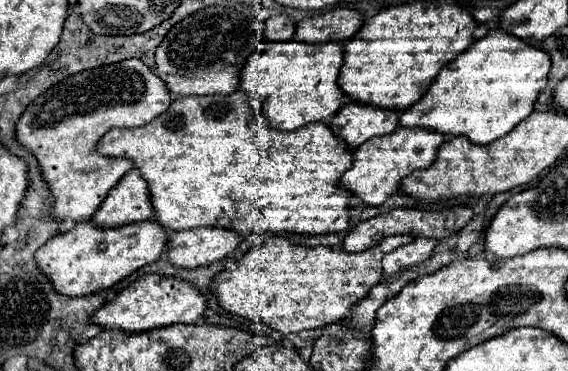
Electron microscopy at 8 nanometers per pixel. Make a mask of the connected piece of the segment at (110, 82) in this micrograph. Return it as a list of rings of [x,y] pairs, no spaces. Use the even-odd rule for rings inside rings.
[[[126,59],[126,61],[114,63],[114,65],[106,65],[106,67],[100,67],[100,69],[92,69],[92,71],[72,75],[72,77],[52,85],[40,97],[36,97],[26,107],[20,121],[16,123],[16,141],[22,147],[26,147],[26,151],[30,151],[38,161],[42,179],[46,181],[48,191],[54,197],[52,203],[50,203],[50,217],[56,219],[56,221],[72,219],[76,223],[92,217],[98,211],[100,203],[106,199],[108,191],[132,167],[132,163],[128,163],[124,159],[100,157],[96,153],[98,139],[104,133],[108,133],[112,127],[140,127],[140,125],[146,125],[148,121],[162,115],[168,109],[170,103],[172,103],[172,95],[166,89],[166,85],[140,59]]]

